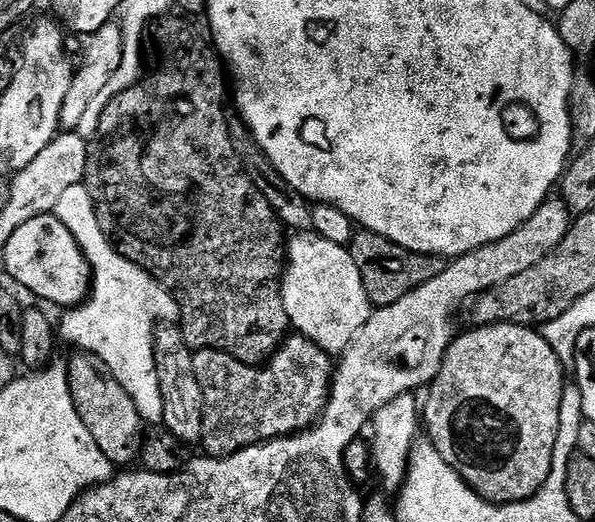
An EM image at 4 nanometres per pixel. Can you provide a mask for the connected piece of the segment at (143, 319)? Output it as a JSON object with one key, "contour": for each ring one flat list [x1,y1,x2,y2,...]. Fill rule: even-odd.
{"contour":[[85,184,69,187,54,209,53,217,60,219,76,239,92,270,92,292,88,300,69,311,60,321,60,337,84,353,95,353,113,371,118,382,132,395,137,409,147,420,161,420,163,393,156,375,154,357,154,301,164,290,150,274,136,263,124,259,114,250,113,243,100,231,94,200]]}

